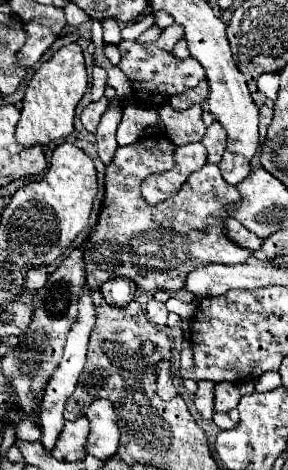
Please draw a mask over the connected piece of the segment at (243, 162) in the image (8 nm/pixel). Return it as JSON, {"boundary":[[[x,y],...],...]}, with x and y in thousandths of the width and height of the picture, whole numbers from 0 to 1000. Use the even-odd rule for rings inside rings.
{"boundary":[[[781,323],[767,345],[760,345],[760,357],[767,357],[767,374],[781,379],[781,387],[795,387],[802,396],[823,396],[837,383],[858,379],[858,370],[872,366],[872,349],[858,336],[844,332],[816,332],[802,323]]]}

